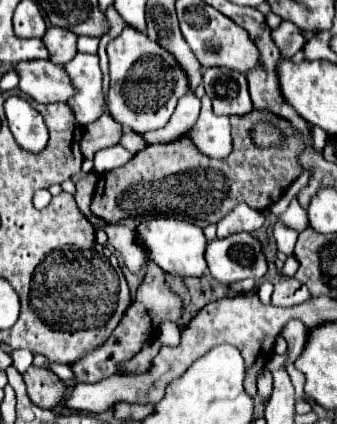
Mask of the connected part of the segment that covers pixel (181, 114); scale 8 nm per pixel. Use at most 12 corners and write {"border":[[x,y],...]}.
{"border":[[200,99],[178,101],[166,127],[144,135],[148,143],[168,143],[194,127]]}

